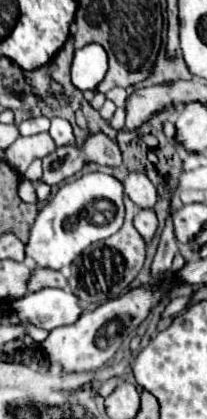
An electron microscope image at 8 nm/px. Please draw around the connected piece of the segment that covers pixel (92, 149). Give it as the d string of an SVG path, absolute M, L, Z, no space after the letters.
M103 132L89 134L83 144L57 146L55 152L43 158L43 182L49 186L61 184L75 176L85 164L95 162L99 166L119 166L121 150L115 140Z

